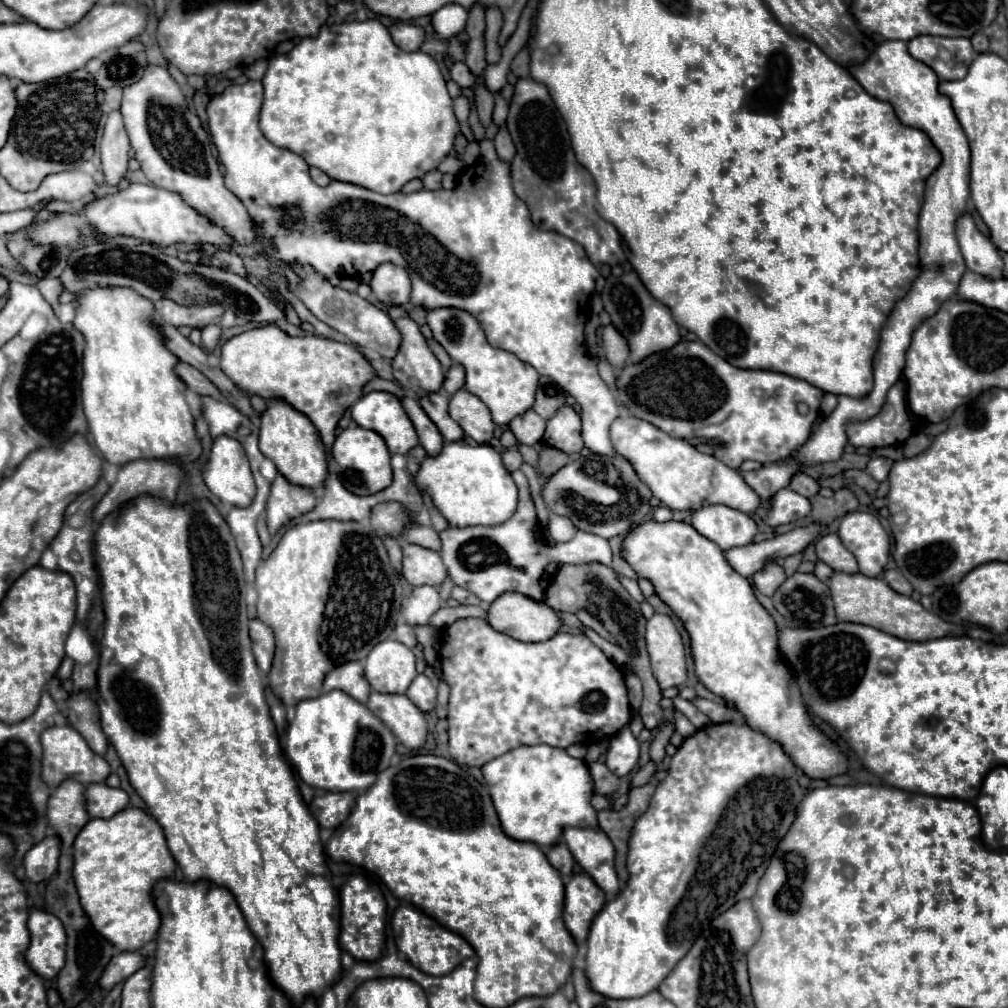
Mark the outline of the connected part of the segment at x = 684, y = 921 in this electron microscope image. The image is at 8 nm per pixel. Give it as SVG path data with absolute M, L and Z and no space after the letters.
M713 723L707 725L703 729L697 729L693 735L689 735L681 747L677 749L677 753L671 757L669 769L667 769L667 777L657 785L655 795L651 797L651 803L647 807L647 811L637 817L633 831L631 831L631 839L629 839L629 851L627 851L627 871L629 871L629 879L625 883L625 887L611 899L605 903L605 907L595 915L593 923L591 923L591 931L589 931L589 939L587 939L587 977L591 987L595 987L595 991L599 991L601 995L607 995L611 999L629 999L629 997L643 997L649 991L657 989L659 983L671 973L671 969L679 963L679 959L683 959L683 955L691 949L691 945L695 943L695 939L701 935L701 931L711 923L711 919L719 917L723 911L731 909L737 901L743 899L751 899L757 891L759 879L763 877L771 855L777 849L777 841L781 841L785 837L785 833L789 831L791 823L797 817L797 809L805 797L805 789L799 787L799 777L803 775L803 771L793 763L793 759L785 753L785 749L769 739L765 733L751 729L747 723L739 725L739 723Z

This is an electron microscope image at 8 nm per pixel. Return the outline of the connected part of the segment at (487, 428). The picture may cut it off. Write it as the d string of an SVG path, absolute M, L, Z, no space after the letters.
M459 389L449 401L449 415L461 425L465 435L477 443L489 443L495 435L495 423L489 407L465 389Z

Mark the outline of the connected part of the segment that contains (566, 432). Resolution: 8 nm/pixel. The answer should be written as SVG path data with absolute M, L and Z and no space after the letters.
M561 405L557 413L547 421L543 441L551 447L557 447L569 455L575 455L583 449L581 439L581 419L571 405Z

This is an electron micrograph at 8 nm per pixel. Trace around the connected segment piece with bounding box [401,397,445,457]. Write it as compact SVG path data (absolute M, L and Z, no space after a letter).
M405 397L405 399L401 399L401 403L403 403L409 419L413 421L413 425L417 429L419 443L425 447L429 457L437 457L441 453L441 449L443 449L443 443L445 443L443 435L437 429L437 425L427 417L427 413L421 409L417 399Z

